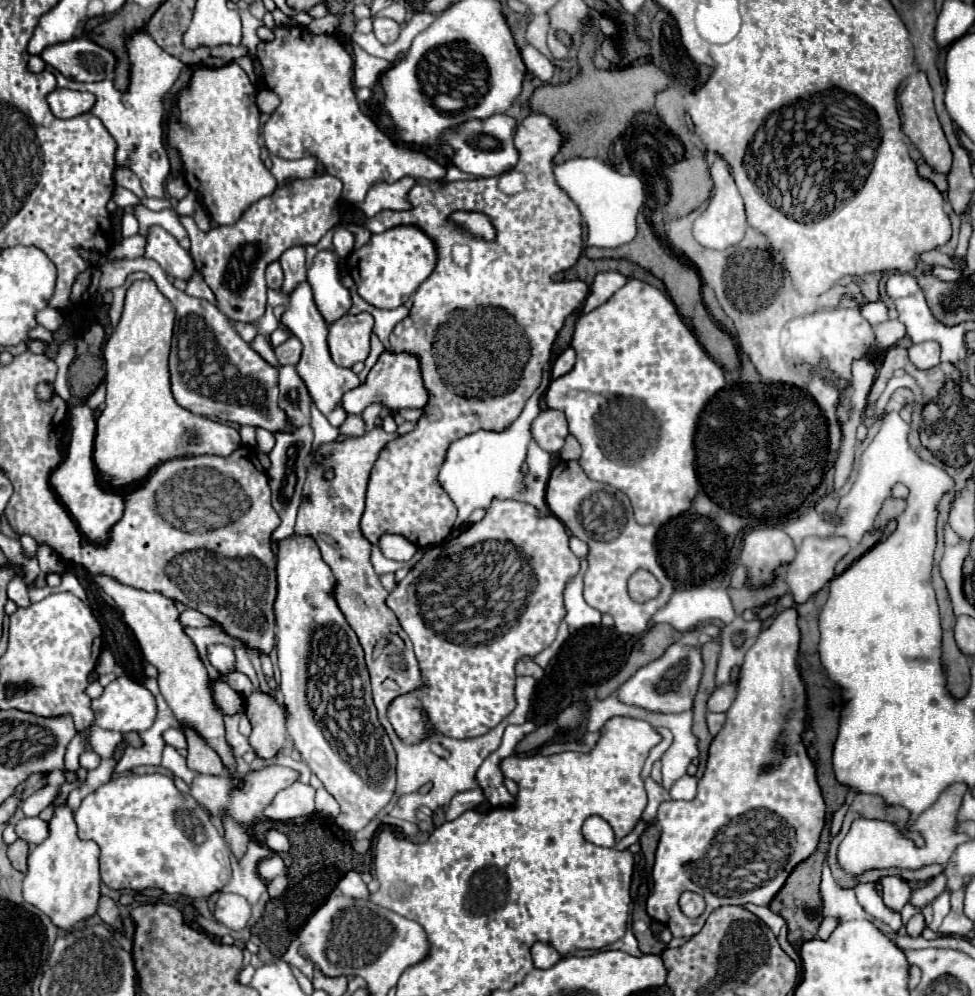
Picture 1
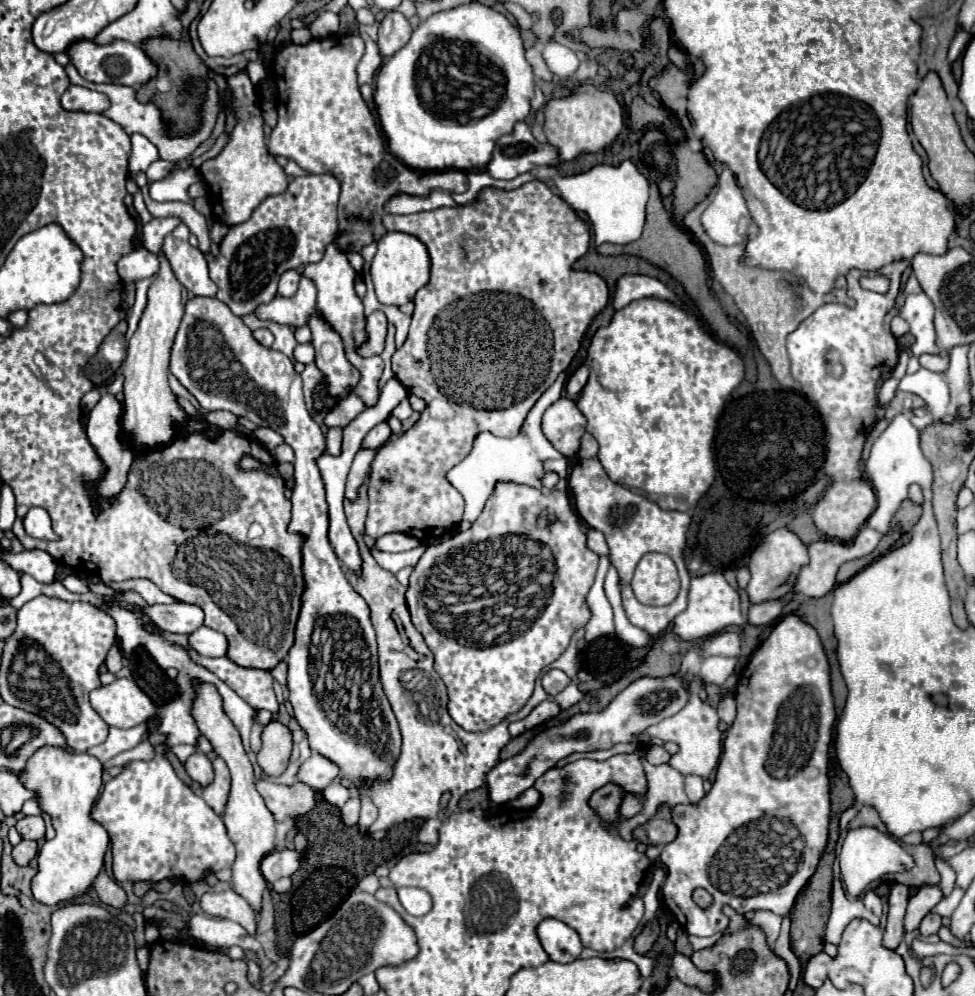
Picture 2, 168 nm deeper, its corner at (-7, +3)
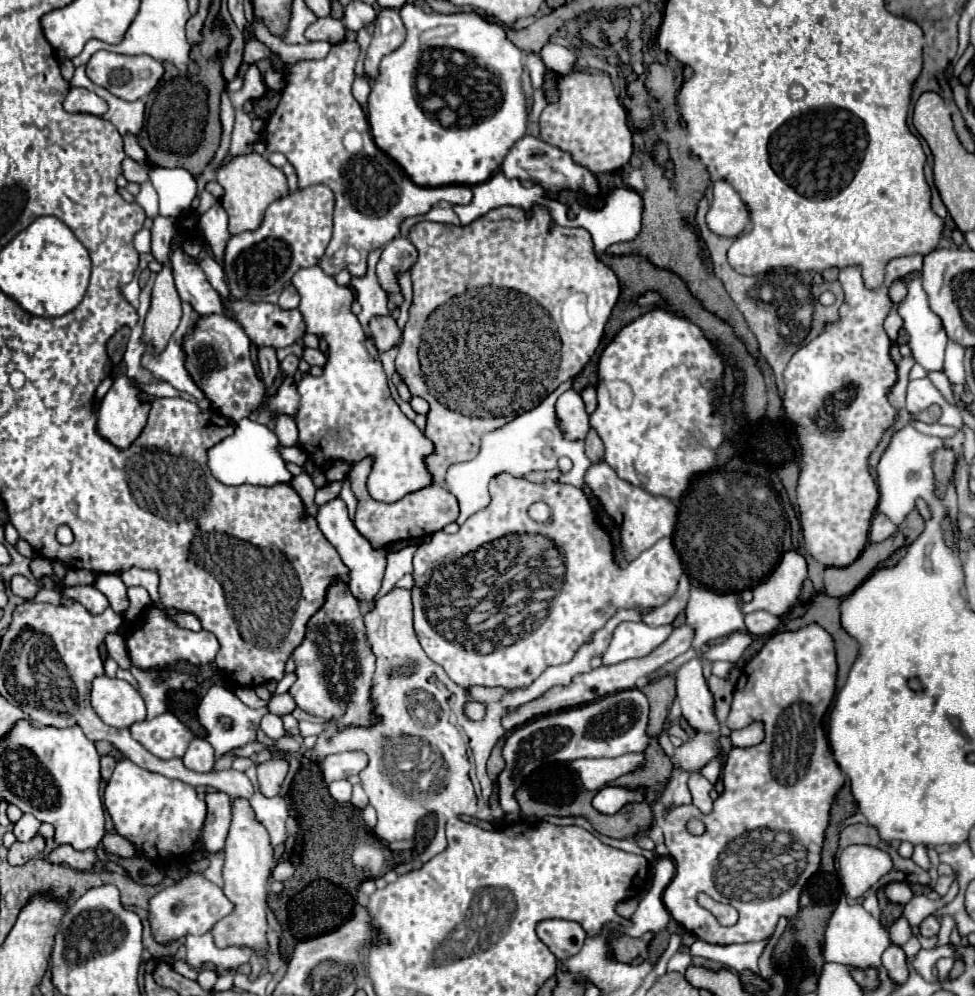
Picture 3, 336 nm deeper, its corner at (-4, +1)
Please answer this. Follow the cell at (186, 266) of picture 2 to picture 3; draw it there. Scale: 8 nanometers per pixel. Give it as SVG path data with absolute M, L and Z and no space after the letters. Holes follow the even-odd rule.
M175 249L171 253L173 263L173 275L175 275L175 287L179 291L181 301L189 303L201 317L223 313L225 305L217 291L209 285L199 265L189 263L187 255L181 249Z

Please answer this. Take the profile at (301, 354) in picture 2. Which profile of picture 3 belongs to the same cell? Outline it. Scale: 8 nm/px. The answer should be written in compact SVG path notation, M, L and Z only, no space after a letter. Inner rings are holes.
M305 349L303 359L309 365L319 365L319 367L325 367L325 363L327 363L327 357L325 357L325 353L321 349Z

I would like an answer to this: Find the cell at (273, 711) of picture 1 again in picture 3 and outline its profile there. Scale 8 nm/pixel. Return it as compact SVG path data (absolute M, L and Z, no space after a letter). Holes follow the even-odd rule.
M273 755L271 761L257 765L257 779L259 779L259 791L265 797L275 797L281 789L281 783L289 771L289 763L281 759L279 755Z

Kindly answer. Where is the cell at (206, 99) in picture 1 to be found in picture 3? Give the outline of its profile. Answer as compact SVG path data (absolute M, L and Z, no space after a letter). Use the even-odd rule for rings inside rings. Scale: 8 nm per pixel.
M249 153L235 157L227 165L223 165L217 173L219 185L225 189L225 195L221 199L221 205L225 207L229 215L229 231L231 235L239 235L245 231L255 231L263 223L265 209L287 195L287 177L281 169L273 167L263 155Z

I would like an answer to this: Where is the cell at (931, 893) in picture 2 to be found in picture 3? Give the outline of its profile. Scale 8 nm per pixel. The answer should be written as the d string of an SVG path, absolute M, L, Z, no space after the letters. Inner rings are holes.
M903 917L897 919L897 921L891 925L891 929L889 929L889 939L891 939L891 943L897 945L897 947L903 947L909 937L911 937L911 927L909 927L909 923L907 923Z

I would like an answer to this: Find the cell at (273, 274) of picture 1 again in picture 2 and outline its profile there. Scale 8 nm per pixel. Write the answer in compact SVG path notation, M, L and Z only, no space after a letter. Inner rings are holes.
M288 269L282 273L280 277L280 283L278 283L278 293L282 297L290 297L296 293L298 289L298 281L300 281L300 273L296 269Z

